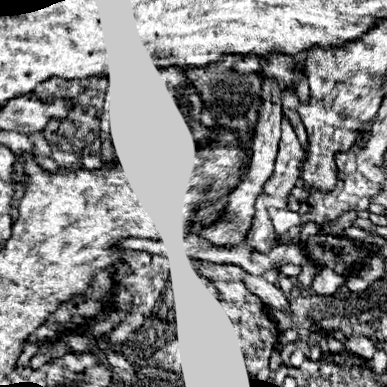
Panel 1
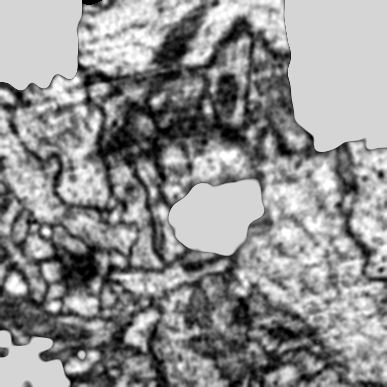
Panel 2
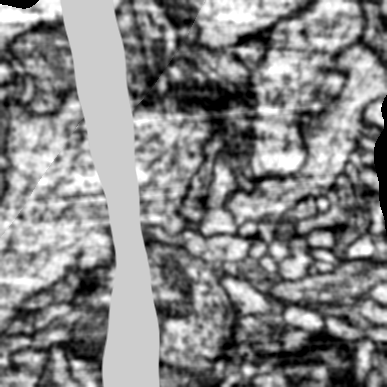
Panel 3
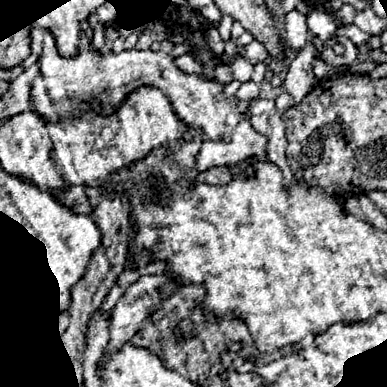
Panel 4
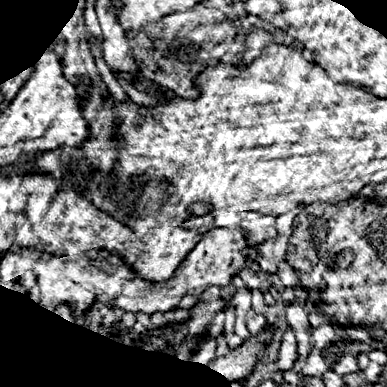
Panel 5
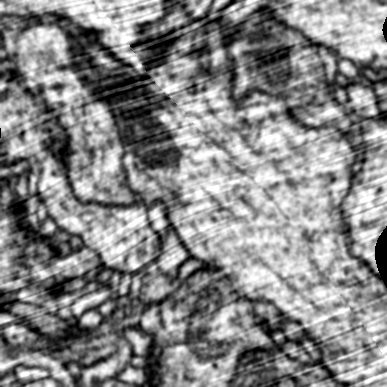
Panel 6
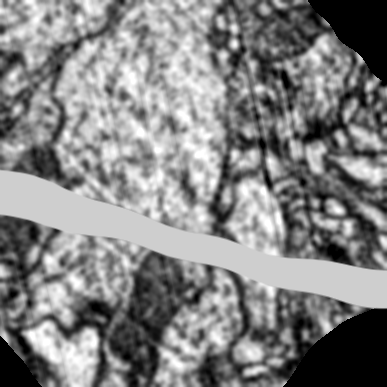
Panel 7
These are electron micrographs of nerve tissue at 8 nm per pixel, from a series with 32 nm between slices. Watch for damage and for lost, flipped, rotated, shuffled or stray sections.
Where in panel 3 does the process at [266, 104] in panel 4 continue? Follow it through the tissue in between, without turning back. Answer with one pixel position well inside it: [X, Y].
[231, 248]

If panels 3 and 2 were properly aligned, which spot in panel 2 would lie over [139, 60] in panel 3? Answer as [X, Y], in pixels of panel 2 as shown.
[249, 96]

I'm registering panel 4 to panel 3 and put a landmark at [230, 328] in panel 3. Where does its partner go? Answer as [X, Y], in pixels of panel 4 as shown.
[336, 80]

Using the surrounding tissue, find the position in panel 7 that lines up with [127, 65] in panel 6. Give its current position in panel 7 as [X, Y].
[103, 348]

